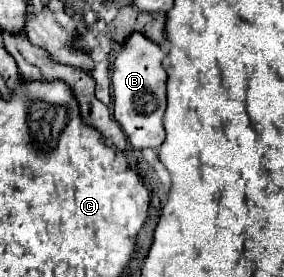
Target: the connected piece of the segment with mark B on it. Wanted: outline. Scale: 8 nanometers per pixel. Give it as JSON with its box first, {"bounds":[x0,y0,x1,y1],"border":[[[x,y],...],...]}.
{"bounds":[112,33,166,149],"border":[[[140,33],[130,35],[124,43],[124,51],[114,55],[112,69],[114,119],[120,123],[132,149],[160,147],[164,143],[162,117],[166,111],[166,71],[162,69],[162,59],[164,51]]]}

